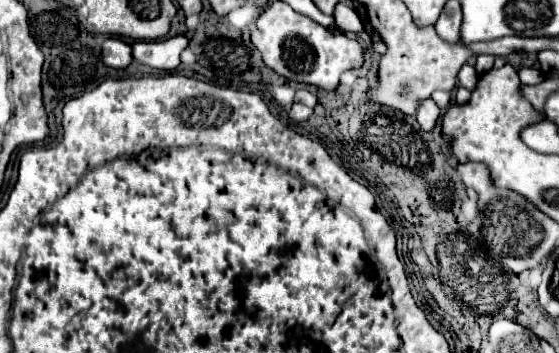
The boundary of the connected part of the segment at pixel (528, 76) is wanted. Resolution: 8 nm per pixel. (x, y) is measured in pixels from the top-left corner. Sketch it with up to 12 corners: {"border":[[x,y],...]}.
{"border":[[521,68],[523,84],[537,84],[543,80],[537,68]]}

